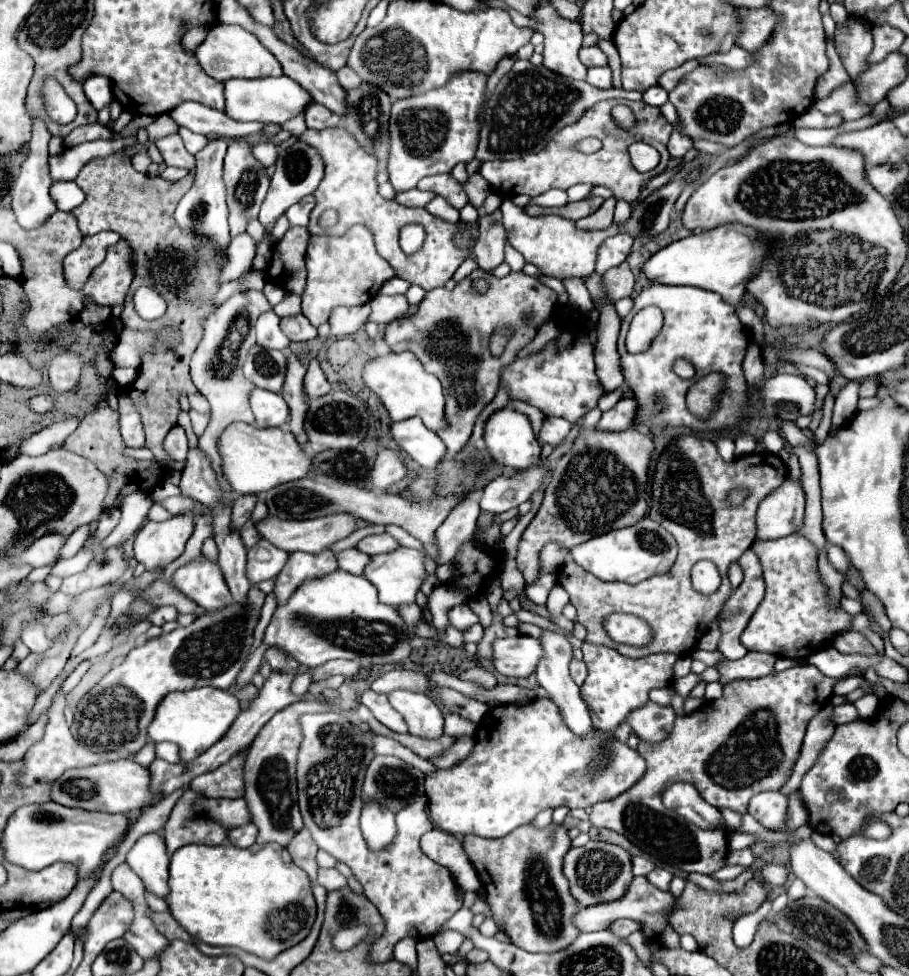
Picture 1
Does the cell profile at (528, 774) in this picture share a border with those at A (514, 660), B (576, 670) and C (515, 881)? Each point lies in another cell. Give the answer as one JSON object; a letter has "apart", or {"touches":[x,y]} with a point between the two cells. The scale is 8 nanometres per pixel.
{"A":"apart","B":"apart","C":{"touches":[496,837]}}

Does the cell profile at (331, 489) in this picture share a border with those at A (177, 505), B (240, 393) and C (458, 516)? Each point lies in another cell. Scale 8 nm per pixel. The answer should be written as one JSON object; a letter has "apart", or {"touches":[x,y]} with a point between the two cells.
{"A":"apart","B":"apart","C":{"touches":[441,523]}}

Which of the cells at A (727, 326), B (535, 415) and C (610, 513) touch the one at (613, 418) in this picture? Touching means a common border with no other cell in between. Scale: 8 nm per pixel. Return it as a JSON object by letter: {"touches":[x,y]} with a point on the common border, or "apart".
{"A":{"touches":[638,407]},"B":"apart","C":{"touches":[614,430]}}

